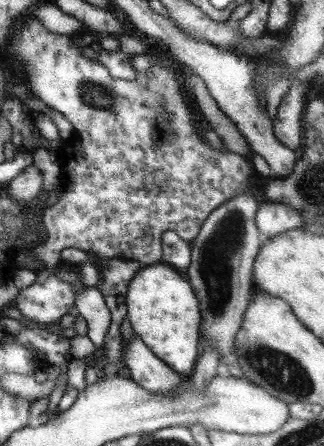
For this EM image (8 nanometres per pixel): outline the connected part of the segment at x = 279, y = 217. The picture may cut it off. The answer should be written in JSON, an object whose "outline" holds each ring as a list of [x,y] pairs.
{"outline":[[[265,201],[258,206],[255,214],[256,228],[262,238],[273,237],[275,234],[286,232],[302,226],[301,214],[289,205]]]}

